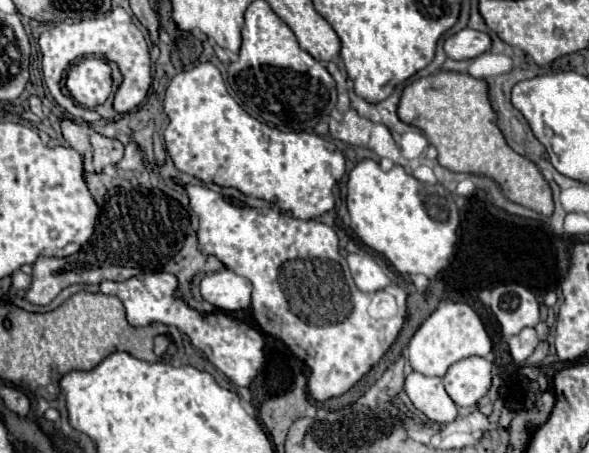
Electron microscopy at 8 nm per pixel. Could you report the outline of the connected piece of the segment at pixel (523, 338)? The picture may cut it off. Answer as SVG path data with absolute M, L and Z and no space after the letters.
M525 328L517 336L509 338L509 352L511 352L513 362L521 364L523 360L527 360L533 354L533 350L537 348L537 344L539 344L539 338L533 328Z

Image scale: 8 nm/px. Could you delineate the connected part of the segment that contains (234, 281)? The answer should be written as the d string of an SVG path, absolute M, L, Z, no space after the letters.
M231 270L207 274L201 282L201 296L223 312L247 310L251 306L251 282Z

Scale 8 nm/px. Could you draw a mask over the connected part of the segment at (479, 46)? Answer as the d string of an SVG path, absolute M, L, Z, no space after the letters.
M463 28L445 40L445 52L451 60L469 60L491 48L491 38L485 32Z

